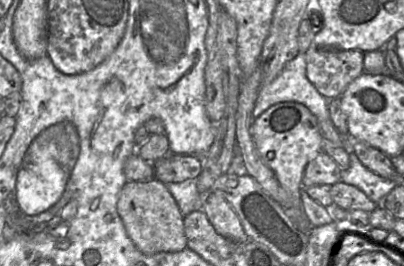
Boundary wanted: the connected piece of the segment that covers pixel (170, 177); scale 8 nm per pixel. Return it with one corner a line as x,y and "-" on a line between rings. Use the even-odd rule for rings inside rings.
169,153
166,156
152,162
154,178
158,181
169,183
181,183
186,180
196,180
203,168
203,160
192,155
180,155

